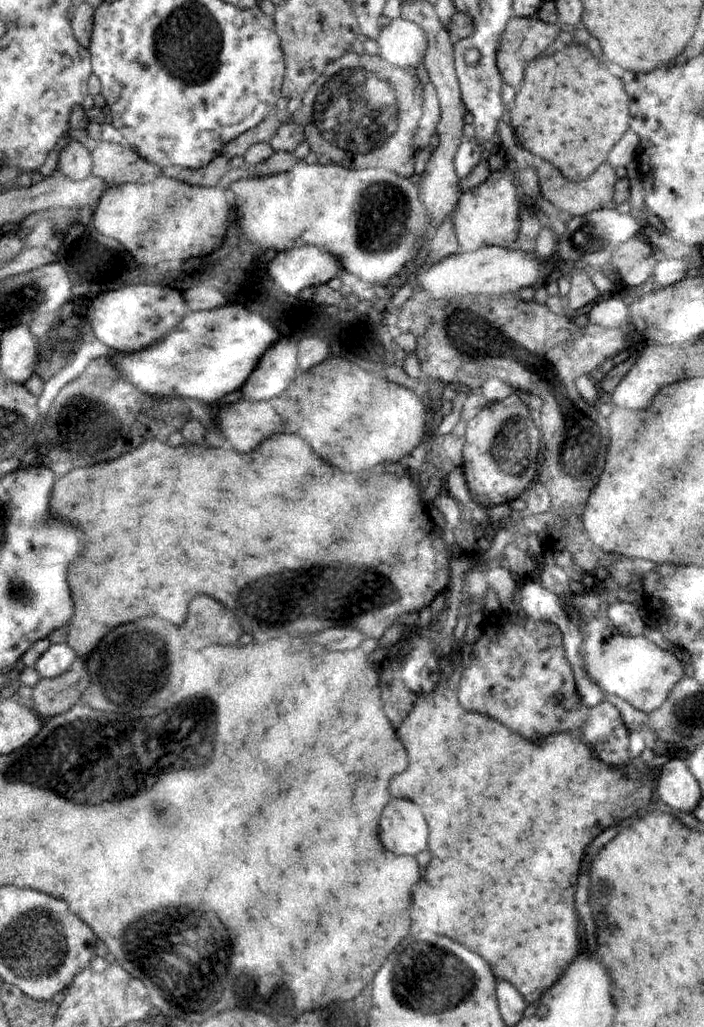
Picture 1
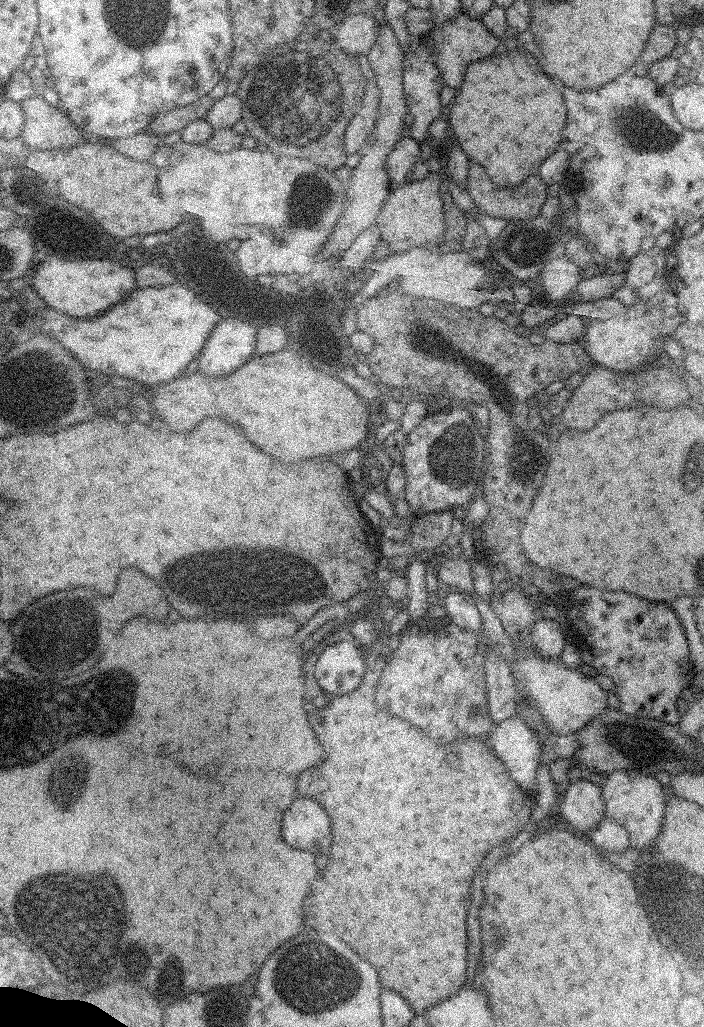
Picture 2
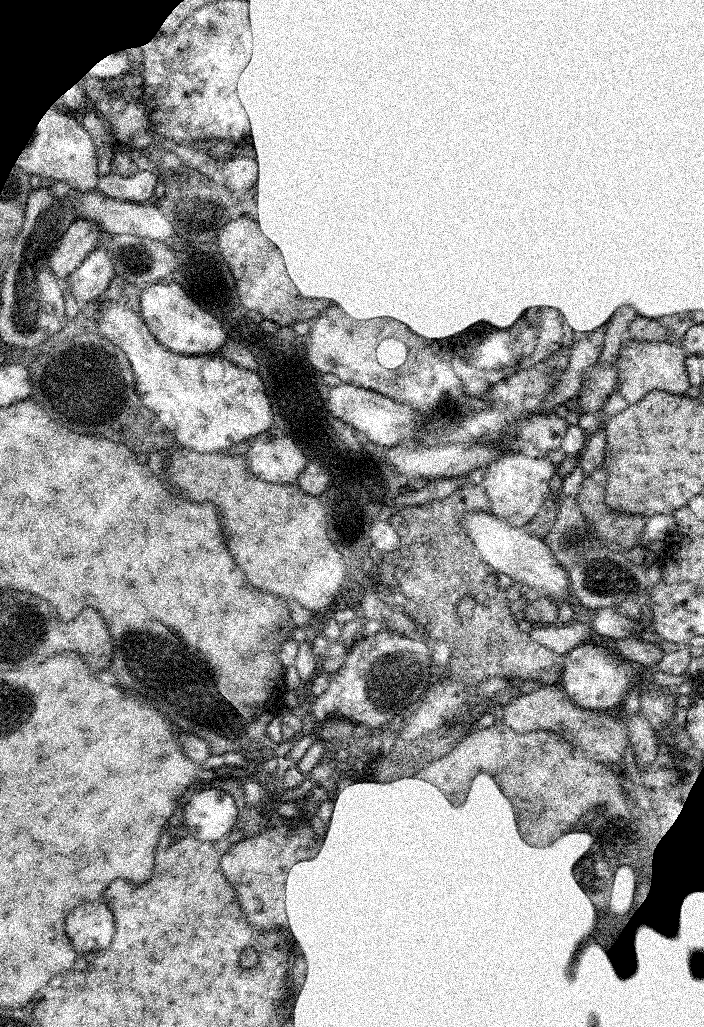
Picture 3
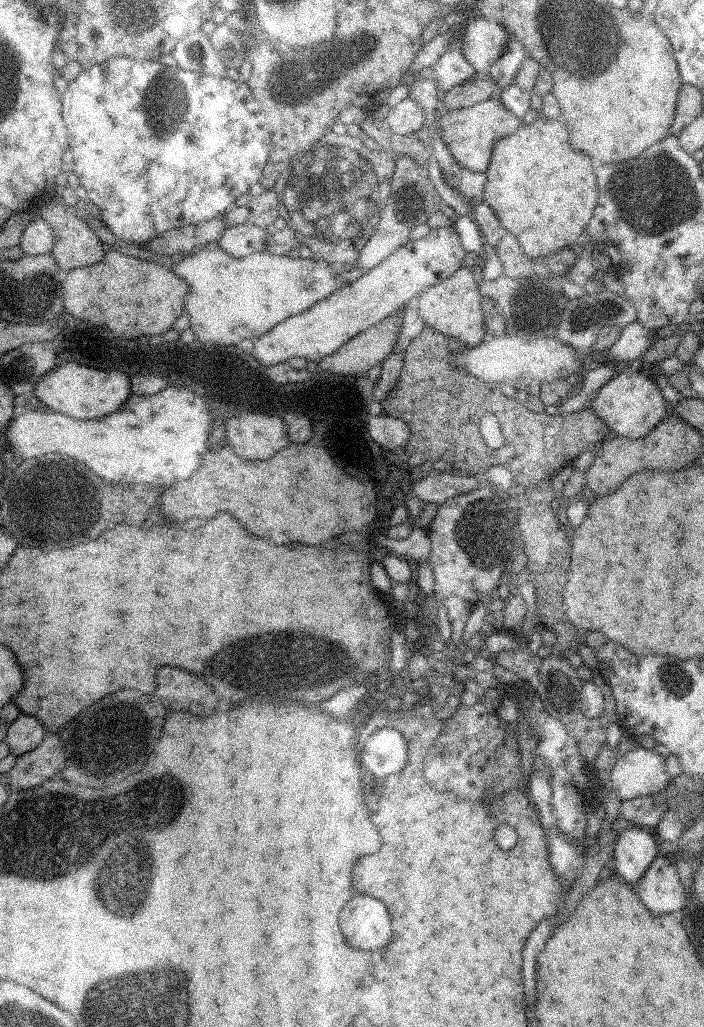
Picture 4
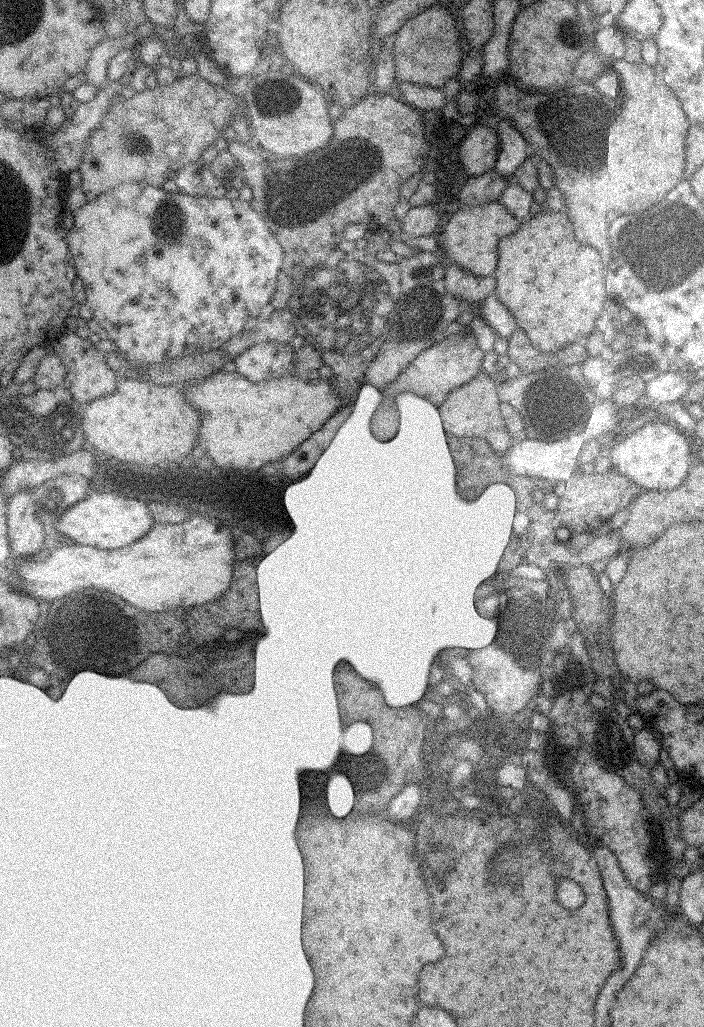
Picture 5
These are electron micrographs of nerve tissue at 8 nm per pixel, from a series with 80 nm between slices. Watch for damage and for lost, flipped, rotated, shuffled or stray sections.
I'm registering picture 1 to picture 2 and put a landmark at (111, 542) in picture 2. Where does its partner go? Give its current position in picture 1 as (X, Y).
(180, 567)

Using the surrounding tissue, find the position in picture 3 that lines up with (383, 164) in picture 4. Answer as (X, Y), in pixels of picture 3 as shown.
(553, 332)

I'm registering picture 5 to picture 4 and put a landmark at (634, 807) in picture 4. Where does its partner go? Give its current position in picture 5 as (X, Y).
(696, 856)

